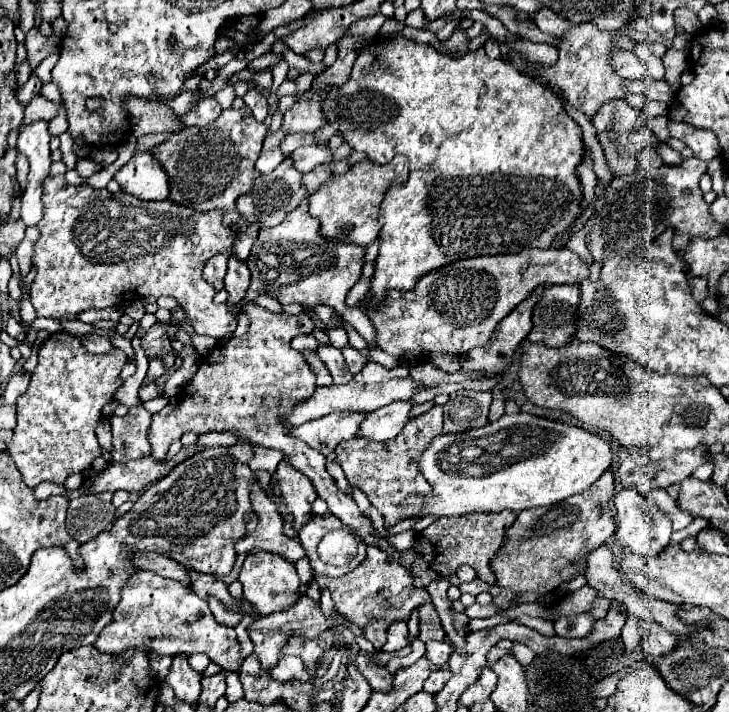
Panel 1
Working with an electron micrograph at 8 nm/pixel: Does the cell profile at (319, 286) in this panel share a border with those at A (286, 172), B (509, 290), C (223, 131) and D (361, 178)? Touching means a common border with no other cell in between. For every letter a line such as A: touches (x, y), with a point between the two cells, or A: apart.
A: touches (285, 217)
B: touches (373, 326)
C: touches (252, 245)
D: touches (323, 236)

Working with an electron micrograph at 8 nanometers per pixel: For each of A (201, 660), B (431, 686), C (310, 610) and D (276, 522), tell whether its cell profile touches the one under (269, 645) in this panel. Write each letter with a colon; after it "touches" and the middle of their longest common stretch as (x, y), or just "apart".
A: apart
B: apart
C: touches (271, 629)
D: apart

